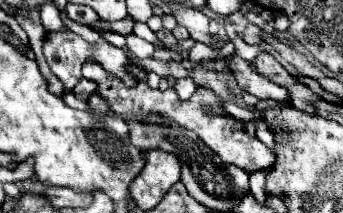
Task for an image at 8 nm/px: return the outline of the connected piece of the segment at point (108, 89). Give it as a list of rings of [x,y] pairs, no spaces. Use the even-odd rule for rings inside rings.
[[[96,62],[84,64],[82,76],[98,84],[96,92],[108,102],[108,106],[118,116],[132,116],[132,118],[140,120],[148,112],[164,114],[172,122],[198,132],[198,136],[204,140],[204,144],[208,144],[224,160],[224,164],[236,164],[238,168],[242,168],[242,170],[246,170],[250,174],[250,172],[256,172],[256,170],[270,168],[274,164],[274,160],[276,160],[276,156],[258,138],[250,138],[250,136],[244,134],[242,124],[230,124],[230,122],[226,122],[224,108],[220,106],[216,94],[212,90],[208,90],[208,88],[198,88],[190,100],[180,100],[176,96],[174,88],[168,88],[166,92],[152,90],[152,88],[148,88],[146,80],[140,80],[136,86],[128,88],[118,76],[112,76],[104,68],[100,68],[100,64],[96,64]]]

